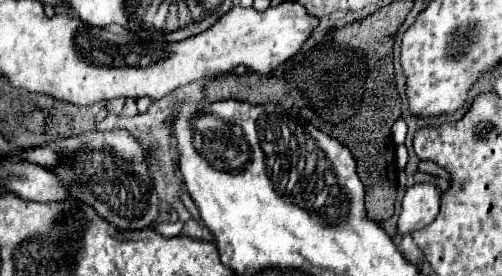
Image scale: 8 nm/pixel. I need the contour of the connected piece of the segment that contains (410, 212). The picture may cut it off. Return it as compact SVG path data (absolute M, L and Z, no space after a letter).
M414 185L402 199L398 235L410 235L430 225L440 207L440 189L436 185Z

